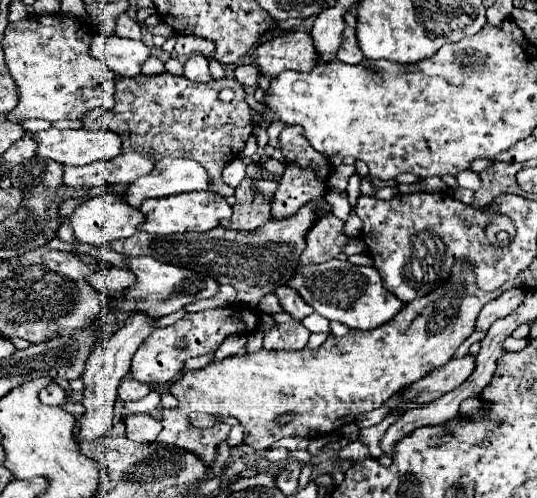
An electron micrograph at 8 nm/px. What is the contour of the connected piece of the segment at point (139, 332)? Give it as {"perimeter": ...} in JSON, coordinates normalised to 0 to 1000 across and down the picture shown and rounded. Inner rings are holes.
{"perimeter":[[[244,629],[244,645],[236,645],[236,653],[229,653],[229,661],[222,661],[222,669],[214,669],[196,693],[188,693],[181,705],[173,705],[169,717],[162,721],[162,733],[158,733],[158,745],[151,757],[158,769],[158,777],[155,777],[158,829],[147,841],[147,865],[140,873],[143,894],[158,890],[158,886],[181,886],[184,878],[196,878],[203,869],[203,861],[210,857],[210,813],[218,801],[218,777],[240,749],[240,733],[244,733],[251,705],[270,685],[270,677],[277,677],[285,669],[285,661],[292,661],[289,637],[266,637],[266,629]]]}

